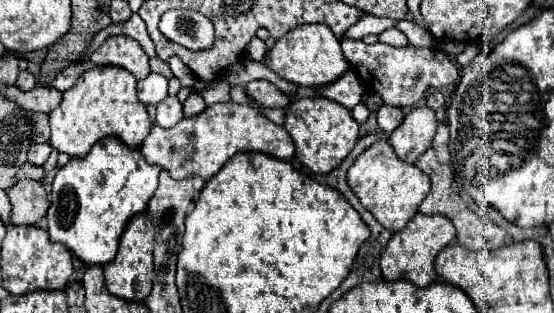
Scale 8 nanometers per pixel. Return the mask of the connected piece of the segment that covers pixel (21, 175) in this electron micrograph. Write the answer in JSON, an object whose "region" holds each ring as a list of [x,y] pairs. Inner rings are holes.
{"region":[[[24,163],[22,171],[18,171],[18,179],[36,179],[36,181],[42,181],[44,177],[46,177],[44,169],[38,167],[38,165],[32,165],[32,163]]]}

